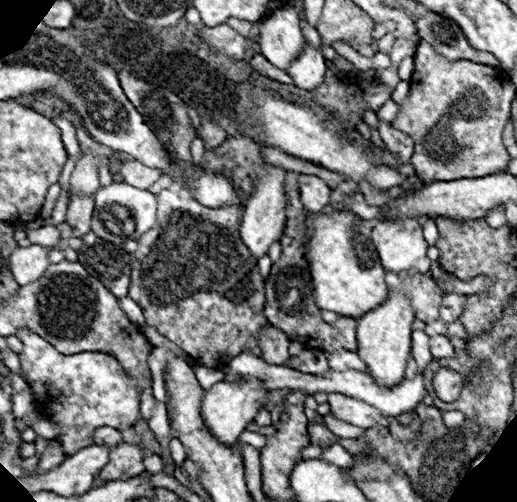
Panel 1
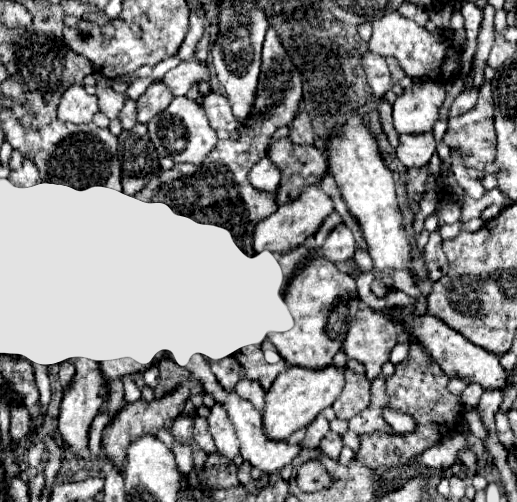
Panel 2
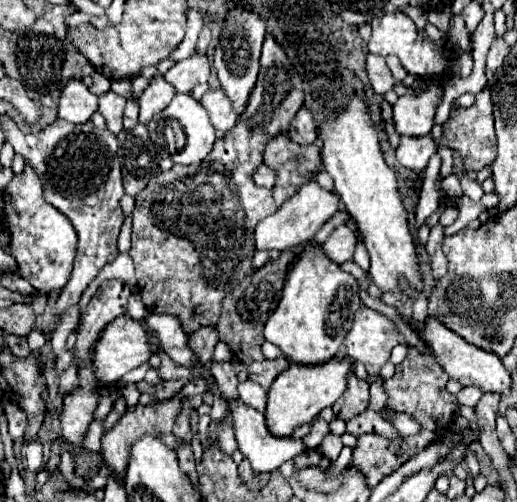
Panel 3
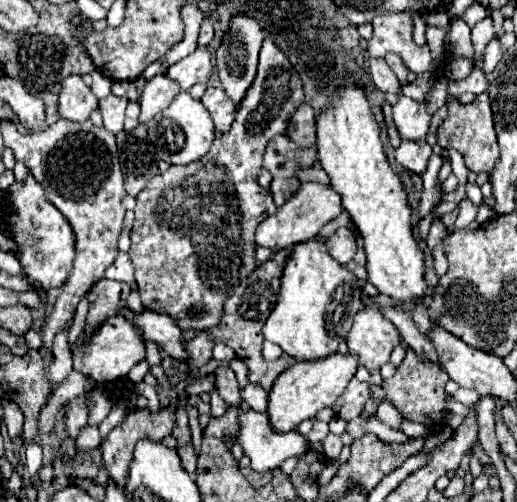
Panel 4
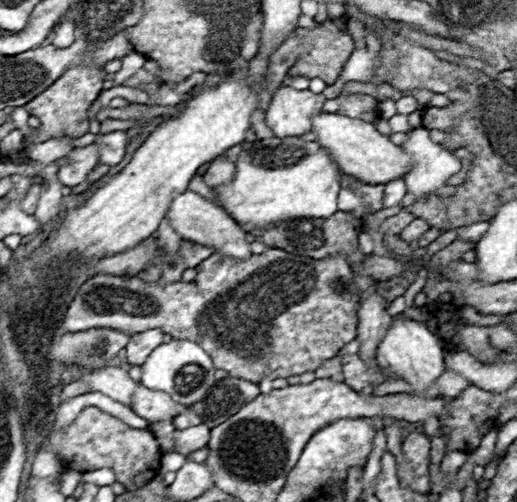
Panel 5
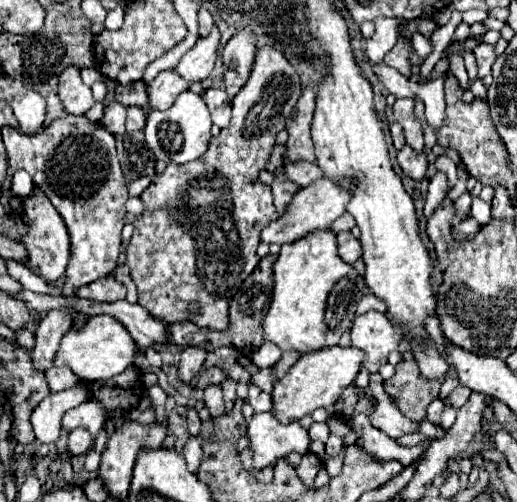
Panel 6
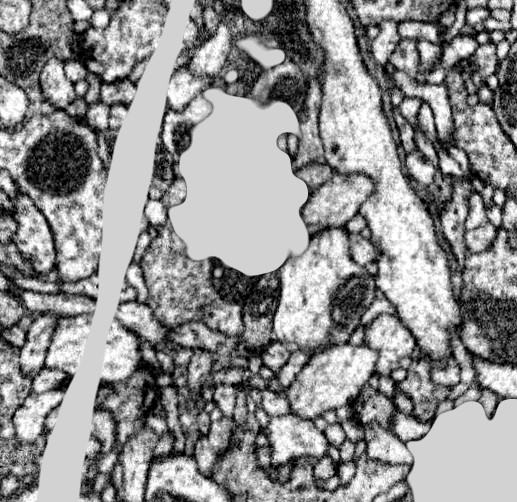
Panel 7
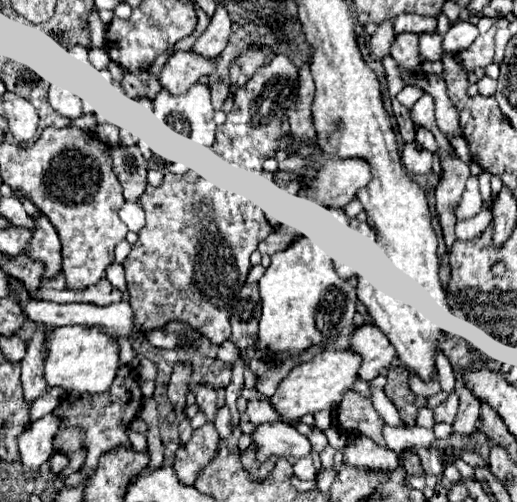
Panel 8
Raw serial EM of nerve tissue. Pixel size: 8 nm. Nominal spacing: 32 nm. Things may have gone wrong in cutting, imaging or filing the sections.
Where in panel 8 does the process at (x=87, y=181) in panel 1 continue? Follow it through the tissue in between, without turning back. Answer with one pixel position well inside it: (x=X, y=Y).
(x=210, y=44)

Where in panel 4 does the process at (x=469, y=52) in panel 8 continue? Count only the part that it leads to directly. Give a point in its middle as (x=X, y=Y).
(x=492, y=56)

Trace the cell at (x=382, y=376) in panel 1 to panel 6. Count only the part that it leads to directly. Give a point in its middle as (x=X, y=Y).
(x=318, y=379)

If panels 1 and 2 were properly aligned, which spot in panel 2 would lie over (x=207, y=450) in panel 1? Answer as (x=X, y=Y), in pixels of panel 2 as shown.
(x=88, y=366)

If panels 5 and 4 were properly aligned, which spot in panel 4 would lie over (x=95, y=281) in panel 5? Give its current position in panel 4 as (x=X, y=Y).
(x=297, y=89)

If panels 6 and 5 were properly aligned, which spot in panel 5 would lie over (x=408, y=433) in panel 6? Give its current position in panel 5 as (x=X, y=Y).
(x=365, y=41)

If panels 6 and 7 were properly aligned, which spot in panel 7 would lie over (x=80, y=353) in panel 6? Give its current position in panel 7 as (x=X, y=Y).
(x=71, y=351)

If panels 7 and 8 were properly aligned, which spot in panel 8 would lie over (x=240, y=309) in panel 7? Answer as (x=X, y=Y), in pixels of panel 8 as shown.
(x=225, y=314)

